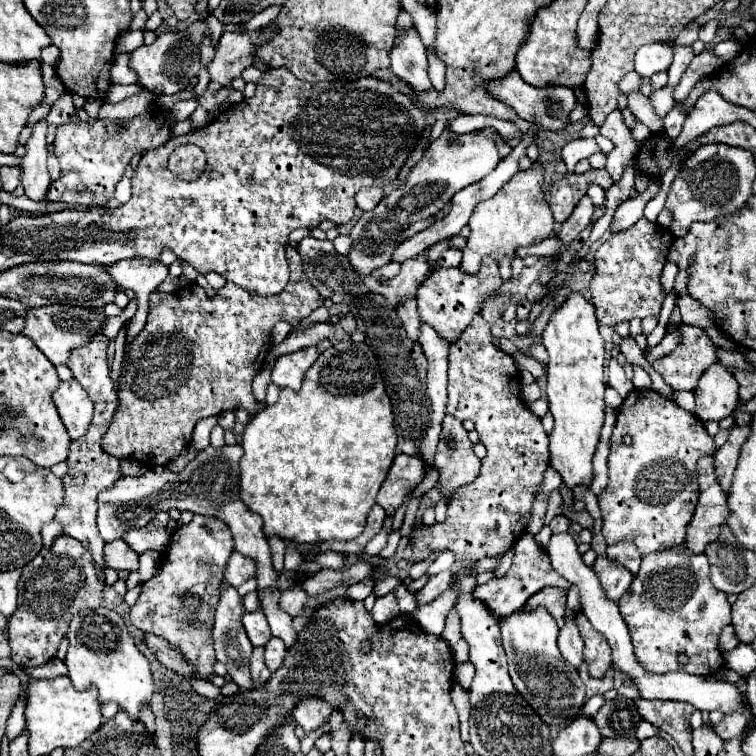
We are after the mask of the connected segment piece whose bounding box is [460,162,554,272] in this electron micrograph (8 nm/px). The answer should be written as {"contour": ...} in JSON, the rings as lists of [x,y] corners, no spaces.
{"contour":[[[534,162],[528,170],[520,170],[520,174],[516,174],[516,178],[512,178],[512,182],[508,182],[508,186],[500,190],[500,194],[494,194],[490,200],[476,206],[472,218],[468,220],[470,236],[462,250],[464,258],[460,268],[464,272],[478,272],[480,260],[486,256],[492,256],[494,260],[500,260],[504,256],[514,258],[514,250],[518,246],[530,246],[550,236],[554,218],[548,202],[544,200],[542,180],[544,166],[540,162]]]}

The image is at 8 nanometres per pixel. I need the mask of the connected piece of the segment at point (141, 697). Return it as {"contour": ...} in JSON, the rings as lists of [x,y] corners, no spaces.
{"contour":[[[108,608],[80,610],[80,614],[76,614],[76,618],[72,618],[70,622],[66,638],[70,646],[64,664],[68,666],[68,676],[72,684],[78,690],[86,690],[90,684],[96,684],[102,702],[114,700],[120,704],[122,710],[130,714],[130,718],[138,720],[140,706],[152,700],[156,686],[148,668],[148,660],[144,658],[144,654],[140,654],[120,614]]]}

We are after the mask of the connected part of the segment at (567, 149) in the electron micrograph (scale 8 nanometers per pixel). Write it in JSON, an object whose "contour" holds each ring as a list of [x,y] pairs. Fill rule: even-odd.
{"contour":[[[580,138],[580,140],[572,140],[568,142],[564,148],[562,148],[562,160],[568,168],[568,172],[574,172],[574,166],[584,160],[584,158],[590,158],[592,154],[600,152],[598,144],[594,138]]]}

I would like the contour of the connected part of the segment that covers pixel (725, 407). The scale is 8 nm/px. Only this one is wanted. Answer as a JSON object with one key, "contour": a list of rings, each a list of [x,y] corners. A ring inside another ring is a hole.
{"contour":[[[714,364],[702,374],[694,394],[696,394],[694,412],[704,422],[708,420],[720,422],[722,418],[730,416],[740,400],[738,382],[722,364]]]}

